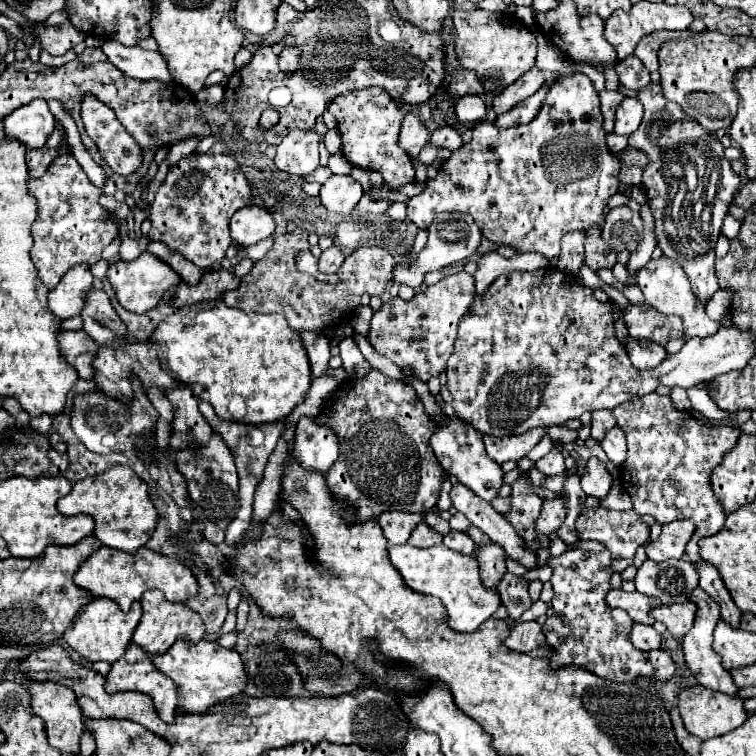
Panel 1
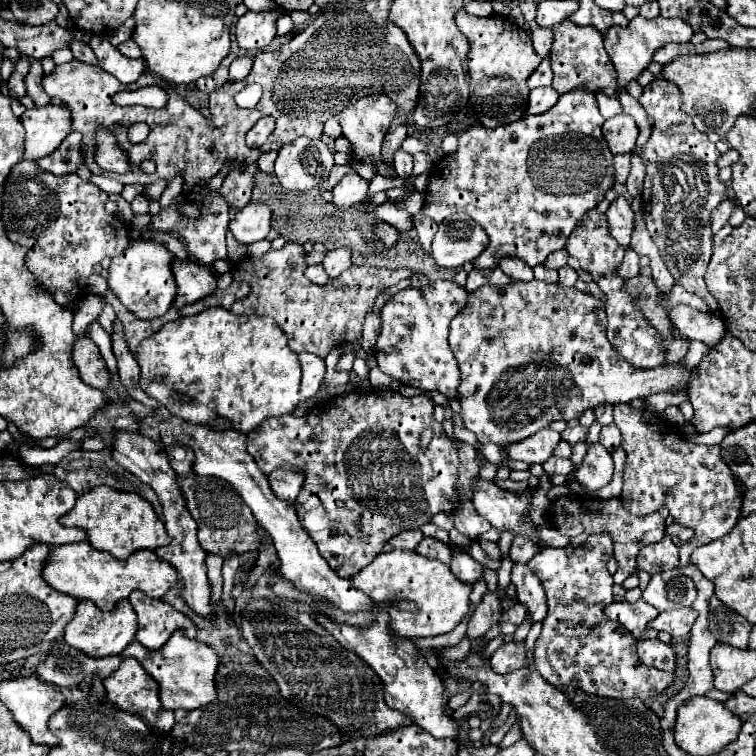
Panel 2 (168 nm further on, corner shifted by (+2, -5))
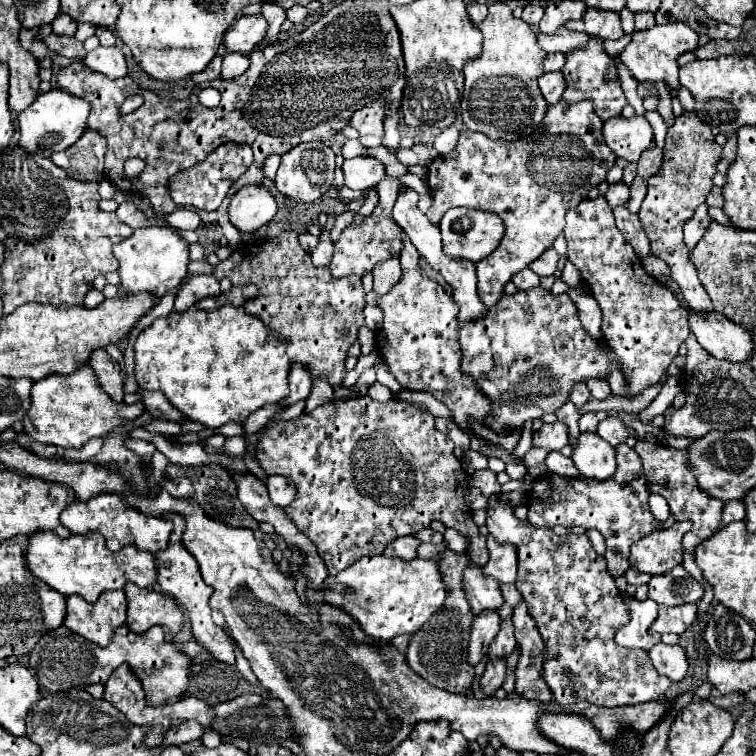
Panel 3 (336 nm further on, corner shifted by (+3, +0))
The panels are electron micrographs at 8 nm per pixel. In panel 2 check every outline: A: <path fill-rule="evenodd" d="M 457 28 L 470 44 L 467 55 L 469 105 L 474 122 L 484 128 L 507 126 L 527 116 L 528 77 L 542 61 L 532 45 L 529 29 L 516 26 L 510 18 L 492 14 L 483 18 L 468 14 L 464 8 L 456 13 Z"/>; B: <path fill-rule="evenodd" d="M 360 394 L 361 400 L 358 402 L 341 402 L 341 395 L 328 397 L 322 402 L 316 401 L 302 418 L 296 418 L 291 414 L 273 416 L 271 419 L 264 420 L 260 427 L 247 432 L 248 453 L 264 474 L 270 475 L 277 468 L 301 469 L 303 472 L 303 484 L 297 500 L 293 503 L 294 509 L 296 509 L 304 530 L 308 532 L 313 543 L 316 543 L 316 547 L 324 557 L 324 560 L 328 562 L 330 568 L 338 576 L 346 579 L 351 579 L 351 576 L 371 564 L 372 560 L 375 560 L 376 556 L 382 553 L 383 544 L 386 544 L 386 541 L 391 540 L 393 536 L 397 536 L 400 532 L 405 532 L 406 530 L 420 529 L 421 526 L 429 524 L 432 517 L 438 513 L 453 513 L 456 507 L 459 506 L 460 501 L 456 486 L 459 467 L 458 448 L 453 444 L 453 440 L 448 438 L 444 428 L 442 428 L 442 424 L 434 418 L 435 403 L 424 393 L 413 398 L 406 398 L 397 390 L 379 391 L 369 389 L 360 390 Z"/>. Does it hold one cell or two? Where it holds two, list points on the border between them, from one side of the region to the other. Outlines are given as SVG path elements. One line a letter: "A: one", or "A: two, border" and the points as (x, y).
A: one
B: one

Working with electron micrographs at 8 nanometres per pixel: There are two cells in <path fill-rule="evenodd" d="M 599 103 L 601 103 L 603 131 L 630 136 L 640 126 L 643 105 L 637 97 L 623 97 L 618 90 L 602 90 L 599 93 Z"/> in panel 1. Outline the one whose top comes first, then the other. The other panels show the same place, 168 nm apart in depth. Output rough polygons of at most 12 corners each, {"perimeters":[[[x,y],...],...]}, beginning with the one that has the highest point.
{"perimeters":[[[618,90],[599,93],[603,131],[613,132],[615,111],[623,96]],[[623,97],[615,111],[614,134],[630,136],[640,126],[643,105]]]}

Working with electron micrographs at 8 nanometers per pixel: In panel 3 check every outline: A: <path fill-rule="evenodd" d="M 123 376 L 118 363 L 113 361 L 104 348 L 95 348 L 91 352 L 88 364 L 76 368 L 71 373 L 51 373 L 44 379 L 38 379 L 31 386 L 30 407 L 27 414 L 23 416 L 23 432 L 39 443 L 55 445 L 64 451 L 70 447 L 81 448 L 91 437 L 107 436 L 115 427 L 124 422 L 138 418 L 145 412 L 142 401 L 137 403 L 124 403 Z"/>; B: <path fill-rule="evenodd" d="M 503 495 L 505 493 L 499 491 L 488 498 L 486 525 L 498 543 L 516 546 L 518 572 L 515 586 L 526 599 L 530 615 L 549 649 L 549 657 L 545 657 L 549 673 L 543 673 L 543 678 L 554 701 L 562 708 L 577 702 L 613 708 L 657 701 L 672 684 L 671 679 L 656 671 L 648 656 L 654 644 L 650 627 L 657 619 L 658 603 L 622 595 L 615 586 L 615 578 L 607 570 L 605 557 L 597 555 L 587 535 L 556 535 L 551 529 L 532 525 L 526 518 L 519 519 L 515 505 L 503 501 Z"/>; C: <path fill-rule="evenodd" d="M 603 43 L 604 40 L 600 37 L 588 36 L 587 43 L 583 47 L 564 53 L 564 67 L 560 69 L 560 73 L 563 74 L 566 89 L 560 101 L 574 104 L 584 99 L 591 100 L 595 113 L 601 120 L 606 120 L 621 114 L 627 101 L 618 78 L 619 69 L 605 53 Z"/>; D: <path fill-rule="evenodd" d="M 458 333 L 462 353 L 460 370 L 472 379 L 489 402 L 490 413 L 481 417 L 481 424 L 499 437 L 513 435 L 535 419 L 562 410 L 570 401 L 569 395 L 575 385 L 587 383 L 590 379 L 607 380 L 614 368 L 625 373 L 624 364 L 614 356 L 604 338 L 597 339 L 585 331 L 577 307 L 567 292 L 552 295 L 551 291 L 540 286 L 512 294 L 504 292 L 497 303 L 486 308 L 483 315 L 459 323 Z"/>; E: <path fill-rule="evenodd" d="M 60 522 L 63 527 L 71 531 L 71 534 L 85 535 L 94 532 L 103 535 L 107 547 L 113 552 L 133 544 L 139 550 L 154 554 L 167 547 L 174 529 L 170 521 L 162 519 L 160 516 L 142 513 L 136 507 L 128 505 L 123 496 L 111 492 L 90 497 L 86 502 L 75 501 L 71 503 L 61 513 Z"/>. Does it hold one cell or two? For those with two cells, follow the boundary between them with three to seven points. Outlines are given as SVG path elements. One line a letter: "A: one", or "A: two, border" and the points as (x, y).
A: two, border (88, 364), (98, 386), (114, 400), (122, 402)
B: two, border (622, 595), (627, 621), (613, 637), (620, 645), (641, 648), (647, 652)
C: one
D: one
E: one

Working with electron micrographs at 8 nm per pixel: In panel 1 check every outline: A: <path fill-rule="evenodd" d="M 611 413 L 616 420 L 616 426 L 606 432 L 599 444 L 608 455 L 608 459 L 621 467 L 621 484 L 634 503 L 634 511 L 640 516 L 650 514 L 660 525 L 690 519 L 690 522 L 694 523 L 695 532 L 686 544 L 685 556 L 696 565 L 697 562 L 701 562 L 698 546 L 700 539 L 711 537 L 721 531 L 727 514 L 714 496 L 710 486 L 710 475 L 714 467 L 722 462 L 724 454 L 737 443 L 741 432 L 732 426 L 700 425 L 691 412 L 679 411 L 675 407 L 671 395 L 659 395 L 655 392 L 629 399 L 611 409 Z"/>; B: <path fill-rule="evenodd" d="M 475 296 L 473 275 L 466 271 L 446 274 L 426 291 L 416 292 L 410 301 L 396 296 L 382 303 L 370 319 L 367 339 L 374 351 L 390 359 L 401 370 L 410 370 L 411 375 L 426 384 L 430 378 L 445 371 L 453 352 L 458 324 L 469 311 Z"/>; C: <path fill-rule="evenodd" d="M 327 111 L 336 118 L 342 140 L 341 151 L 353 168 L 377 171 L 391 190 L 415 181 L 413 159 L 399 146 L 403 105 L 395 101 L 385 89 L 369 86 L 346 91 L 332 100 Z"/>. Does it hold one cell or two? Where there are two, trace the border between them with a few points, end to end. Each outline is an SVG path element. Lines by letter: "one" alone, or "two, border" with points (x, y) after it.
A: two, border (616, 426), (624, 434), (626, 441), (626, 455), (620, 466)
B: one
C: one

